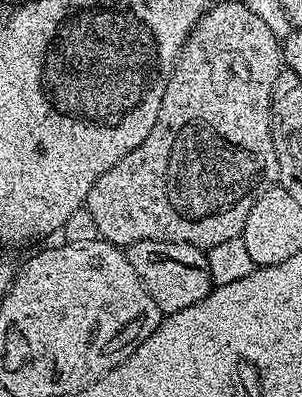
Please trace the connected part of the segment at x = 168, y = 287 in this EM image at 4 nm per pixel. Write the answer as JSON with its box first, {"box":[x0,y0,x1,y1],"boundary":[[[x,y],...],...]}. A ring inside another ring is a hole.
{"box":[126,240,214,313],"boundary":[[[143,240],[127,245],[126,251],[130,266],[134,266],[134,274],[138,274],[141,286],[150,298],[154,298],[161,313],[186,310],[186,306],[202,302],[202,298],[206,298],[214,287],[205,249],[195,248],[193,244]]]}

